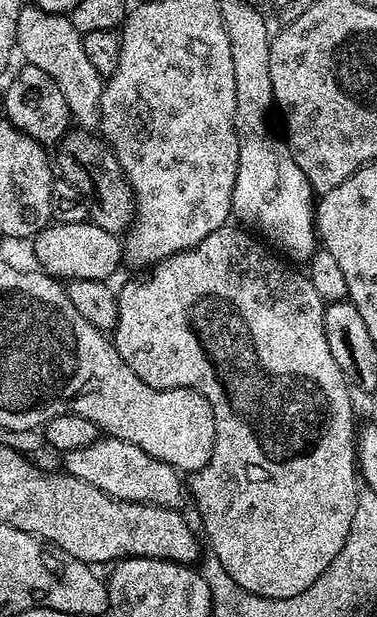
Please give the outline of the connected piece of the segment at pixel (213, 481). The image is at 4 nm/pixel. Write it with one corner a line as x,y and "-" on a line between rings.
226,223
220,230
212,230
204,242
192,246
183,252
177,252
153,265
139,280
130,280
121,289
117,289
118,321
112,329
114,348
136,370
136,374
148,386
153,388
194,388
208,402
214,411
216,422
216,442
208,462
200,471
193,473
188,480
188,492
194,496
198,507
198,516
202,519
202,528
206,531
206,540
213,553
229,577
248,592
279,600
304,594
324,570
344,550
344,542
352,530
352,514
356,514
356,502
360,491
360,473
356,463
356,427
354,428
354,404
350,401
352,389
346,383
332,350
328,350
328,338
324,334
324,314
326,304
322,296
316,294
309,275
305,271
297,272
285,259
277,260
275,253
261,239
255,238
245,227

